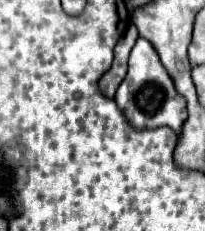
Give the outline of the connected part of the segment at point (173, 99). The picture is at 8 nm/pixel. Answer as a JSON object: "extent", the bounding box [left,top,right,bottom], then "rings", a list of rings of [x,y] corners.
{"extent":[114,37,188,133],"rings":[[[138,37],[130,51],[128,73],[124,81],[118,85],[114,101],[134,129],[156,129],[160,125],[168,125],[170,129],[180,133],[180,127],[188,117],[186,101],[182,99],[182,95],[176,93],[170,75],[158,59],[158,53],[144,37]]]}

